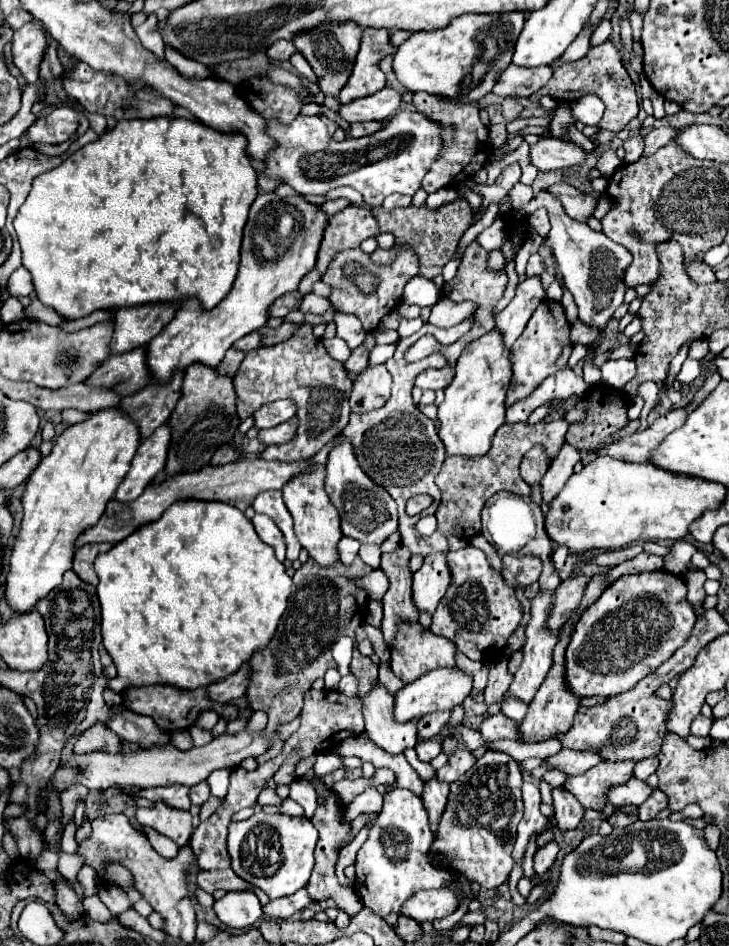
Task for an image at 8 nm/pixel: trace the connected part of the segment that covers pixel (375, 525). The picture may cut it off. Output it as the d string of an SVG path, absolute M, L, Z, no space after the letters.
M350 442L336 444L326 460L326 492L332 500L332 504L338 508L342 518L342 532L344 536L350 536L358 540L360 544L374 544L380 546L384 538L388 538L398 528L398 512L396 504L390 498L390 494L374 484L370 476L360 468L356 460L356 452Z

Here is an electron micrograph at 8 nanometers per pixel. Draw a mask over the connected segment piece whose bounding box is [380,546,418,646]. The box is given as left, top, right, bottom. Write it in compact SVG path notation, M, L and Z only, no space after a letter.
M400 546L394 552L382 554L380 568L390 578L390 588L382 598L384 618L382 618L382 634L384 640L392 646L394 632L402 620L418 622L418 612L414 612L414 602L410 602L410 576L408 570L410 552L406 546Z

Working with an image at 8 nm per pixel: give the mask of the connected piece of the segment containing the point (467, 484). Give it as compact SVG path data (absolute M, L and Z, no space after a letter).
M562 418L542 424L502 424L494 438L492 446L484 456L474 460L462 460L460 456L446 458L442 470L436 476L436 486L442 490L442 500L436 510L438 532L448 536L456 534L458 538L472 538L480 534L480 510L484 502L500 490L510 490L518 496L530 496L532 486L522 480L518 466L524 454L534 446L544 446L550 460L556 458L560 448L565 442L565 435L569 424Z

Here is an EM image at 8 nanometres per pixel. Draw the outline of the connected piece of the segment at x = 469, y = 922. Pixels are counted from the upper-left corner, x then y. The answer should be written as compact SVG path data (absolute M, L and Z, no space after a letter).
M474 910L474 912L466 912L464 918L458 922L460 926L478 926L486 922L486 914L484 910Z

